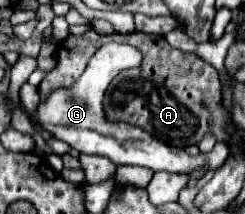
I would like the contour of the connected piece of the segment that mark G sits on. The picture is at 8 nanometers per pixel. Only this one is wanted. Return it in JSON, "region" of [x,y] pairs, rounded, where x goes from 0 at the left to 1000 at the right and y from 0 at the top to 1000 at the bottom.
{"region":[[[429,206],[412,215],[388,262],[363,280],[347,336],[290,411],[241,411],[216,421],[192,477],[167,477],[151,523],[135,533],[135,561],[159,570],[192,617],[208,617],[224,645],[290,673],[298,701],[339,720],[404,720],[445,738],[461,766],[494,776],[600,776],[633,804],[698,804],[698,813],[788,813],[804,794],[820,804],[886,804],[927,729],[935,682],[886,664],[878,692],[853,720],[771,729],[739,692],[706,692],[682,673],[657,673],[649,654],[624,654],[600,617],[576,617],[576,598],[527,598],[518,579],[445,579],[420,551],[420,421],[437,411],[437,383],[453,383],[494,327],[518,327],[527,308],[559,308],[567,271],[543,252],[551,224],[518,206]]]}

